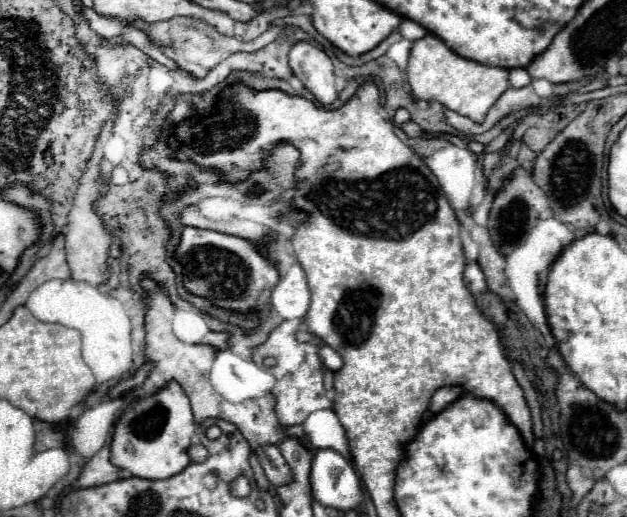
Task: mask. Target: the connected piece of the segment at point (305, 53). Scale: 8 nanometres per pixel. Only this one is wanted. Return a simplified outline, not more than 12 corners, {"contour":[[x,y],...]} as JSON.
{"contour":[[304,41],[290,67],[320,105],[338,99],[332,61]]}

